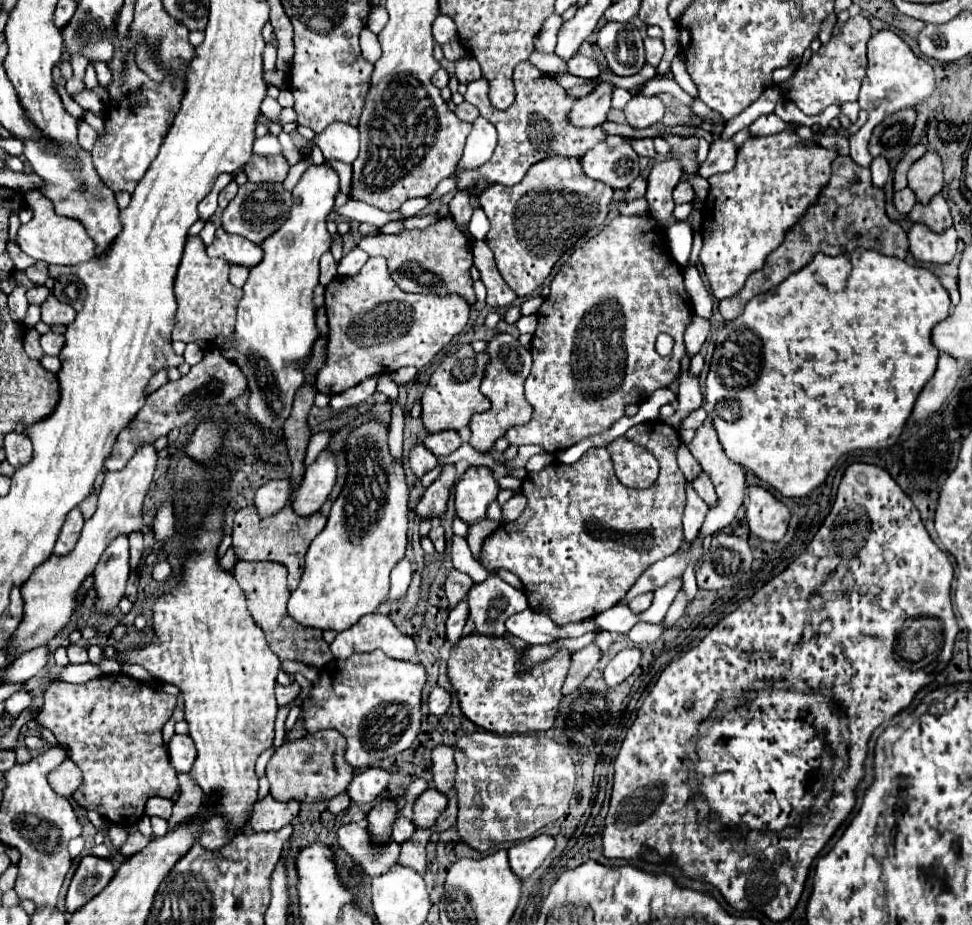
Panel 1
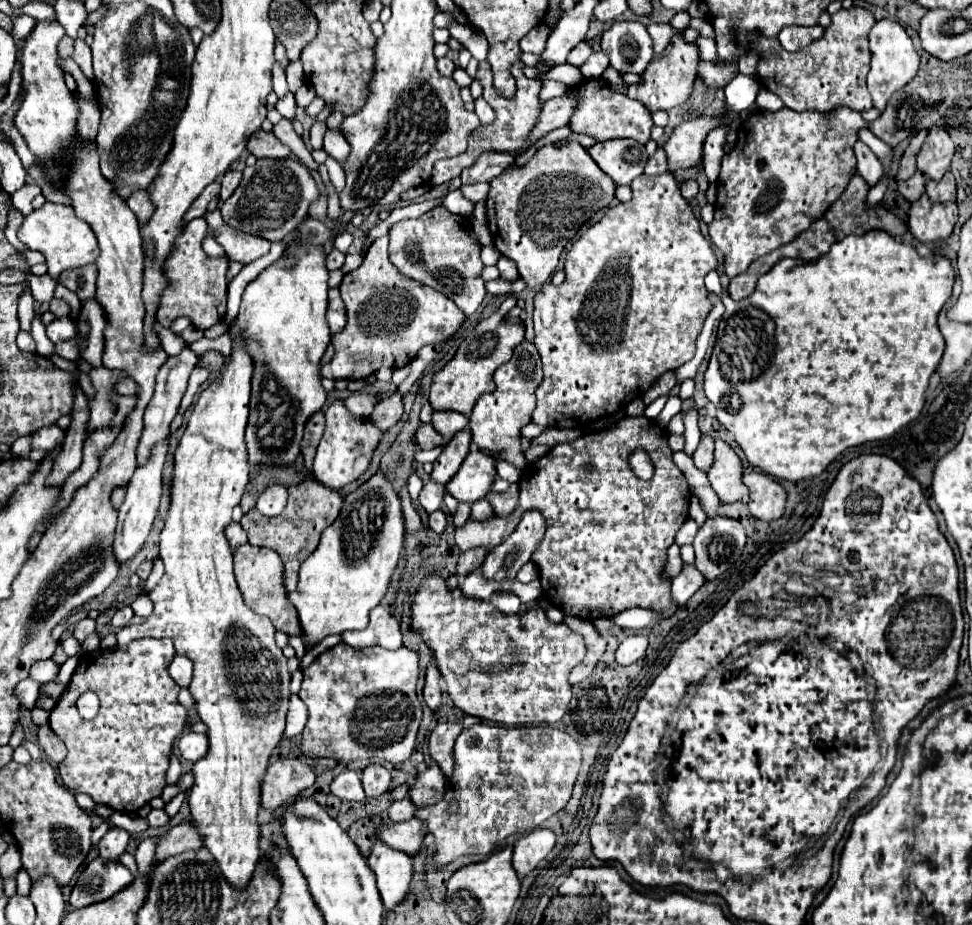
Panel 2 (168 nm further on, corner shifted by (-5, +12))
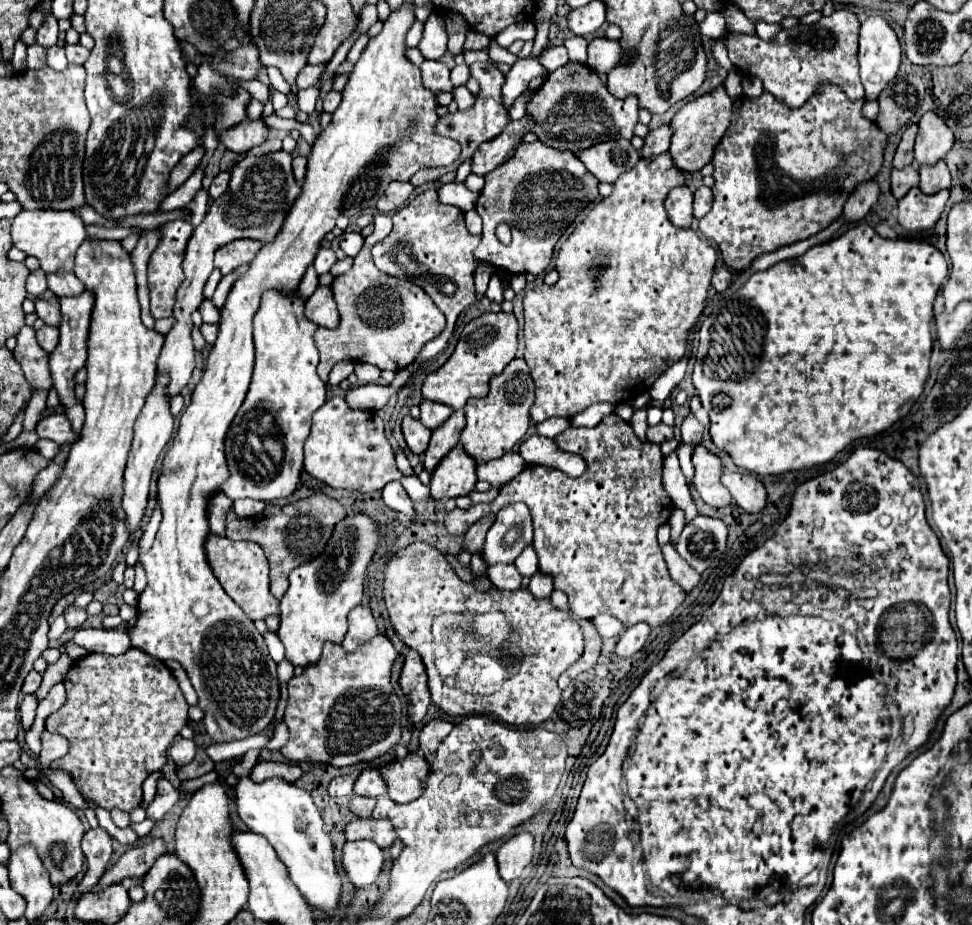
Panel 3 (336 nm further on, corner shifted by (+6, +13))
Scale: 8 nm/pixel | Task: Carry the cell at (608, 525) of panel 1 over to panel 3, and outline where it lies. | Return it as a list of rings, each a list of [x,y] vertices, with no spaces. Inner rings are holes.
[[[615,413],[603,417],[593,429],[569,427],[557,437],[557,445],[585,459],[587,469],[581,477],[573,479],[559,469],[529,465],[499,489],[495,501],[447,513],[447,531],[463,535],[483,515],[497,513],[511,501],[523,501],[533,515],[539,569],[553,575],[555,589],[567,593],[575,617],[593,619],[599,613],[609,613],[625,627],[641,621],[651,627],[663,625],[683,603],[687,591],[669,577],[657,543],[657,527],[673,511],[661,483],[659,445],[641,441],[631,425]]]

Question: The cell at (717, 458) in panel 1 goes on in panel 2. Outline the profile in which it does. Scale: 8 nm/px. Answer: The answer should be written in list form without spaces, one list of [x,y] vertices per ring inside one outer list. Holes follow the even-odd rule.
[[[714,438],[716,450],[714,450],[714,464],[708,472],[708,480],[712,484],[712,490],[718,494],[720,502],[738,502],[748,496],[748,490],[742,482],[742,460],[734,452],[730,444],[726,444],[722,438]]]

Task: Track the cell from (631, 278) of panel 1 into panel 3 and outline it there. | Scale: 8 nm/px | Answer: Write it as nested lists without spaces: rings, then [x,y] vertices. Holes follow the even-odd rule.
[[[669,151],[661,153],[659,157],[653,159],[639,159],[639,163],[635,165],[635,169],[623,173],[623,177],[619,177],[619,181],[615,181],[613,185],[613,193],[609,197],[603,197],[585,217],[585,221],[581,225],[575,227],[575,231],[571,233],[571,237],[561,245],[557,259],[555,259],[555,269],[559,273],[559,281],[555,285],[537,285],[533,289],[529,289],[523,297],[523,309],[525,309],[525,327],[523,327],[523,335],[525,335],[525,363],[529,365],[533,383],[535,383],[535,403],[531,407],[531,417],[541,423],[549,417],[565,417],[571,419],[575,413],[581,413],[583,409],[587,409],[593,403],[625,403],[633,397],[637,397],[639,393],[645,393],[651,389],[651,385],[659,379],[661,373],[665,373],[671,365],[675,365],[679,359],[685,357],[687,351],[687,339],[689,339],[689,331],[693,329],[693,325],[699,321],[701,313],[703,313],[703,303],[707,299],[707,289],[711,285],[711,275],[717,263],[717,251],[715,247],[699,237],[695,231],[691,229],[679,229],[673,227],[667,213],[665,213],[665,197],[673,187],[685,185],[685,177],[683,171],[671,161]]]

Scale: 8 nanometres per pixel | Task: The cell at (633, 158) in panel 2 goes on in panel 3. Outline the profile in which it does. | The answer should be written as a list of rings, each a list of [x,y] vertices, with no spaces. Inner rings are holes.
[[[611,139],[581,151],[579,159],[599,181],[615,183],[619,175],[633,169],[641,157],[627,139]]]

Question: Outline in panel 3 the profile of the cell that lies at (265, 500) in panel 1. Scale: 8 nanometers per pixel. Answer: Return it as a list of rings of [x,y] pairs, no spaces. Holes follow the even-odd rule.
[[[239,499],[239,501],[233,501],[233,511],[241,519],[259,515],[263,509],[265,509],[265,503],[263,501],[255,501],[255,499]]]

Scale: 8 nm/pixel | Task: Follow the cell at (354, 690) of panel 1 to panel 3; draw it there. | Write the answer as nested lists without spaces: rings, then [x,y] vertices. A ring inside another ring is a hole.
[[[385,635],[373,637],[353,653],[343,651],[341,645],[327,643],[323,647],[321,661],[309,665],[299,677],[293,677],[289,681],[289,703],[285,711],[289,739],[279,749],[281,755],[295,763],[305,761],[347,767],[359,761],[375,759],[397,745],[401,739],[401,703],[391,687],[391,665],[395,659],[397,651]]]

